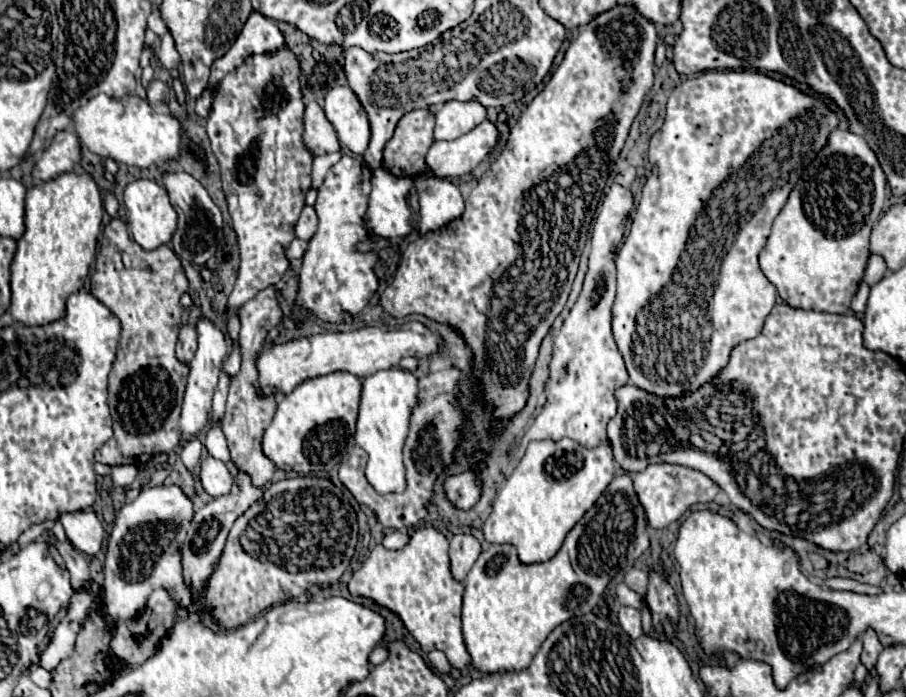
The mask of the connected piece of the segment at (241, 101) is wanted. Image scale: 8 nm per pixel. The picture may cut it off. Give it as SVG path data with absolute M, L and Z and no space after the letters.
M288 47L282 49L282 53L274 53L274 57L248 57L246 63L236 71L228 73L214 91L212 113L208 117L206 129L212 141L212 151L220 163L222 189L226 193L242 259L236 287L226 305L226 313L236 313L262 289L276 285L290 265L284 255L284 247L294 239L294 223L304 207L304 197L310 189L312 165L312 155L302 141L302 115L304 103L300 91L300 65Z

